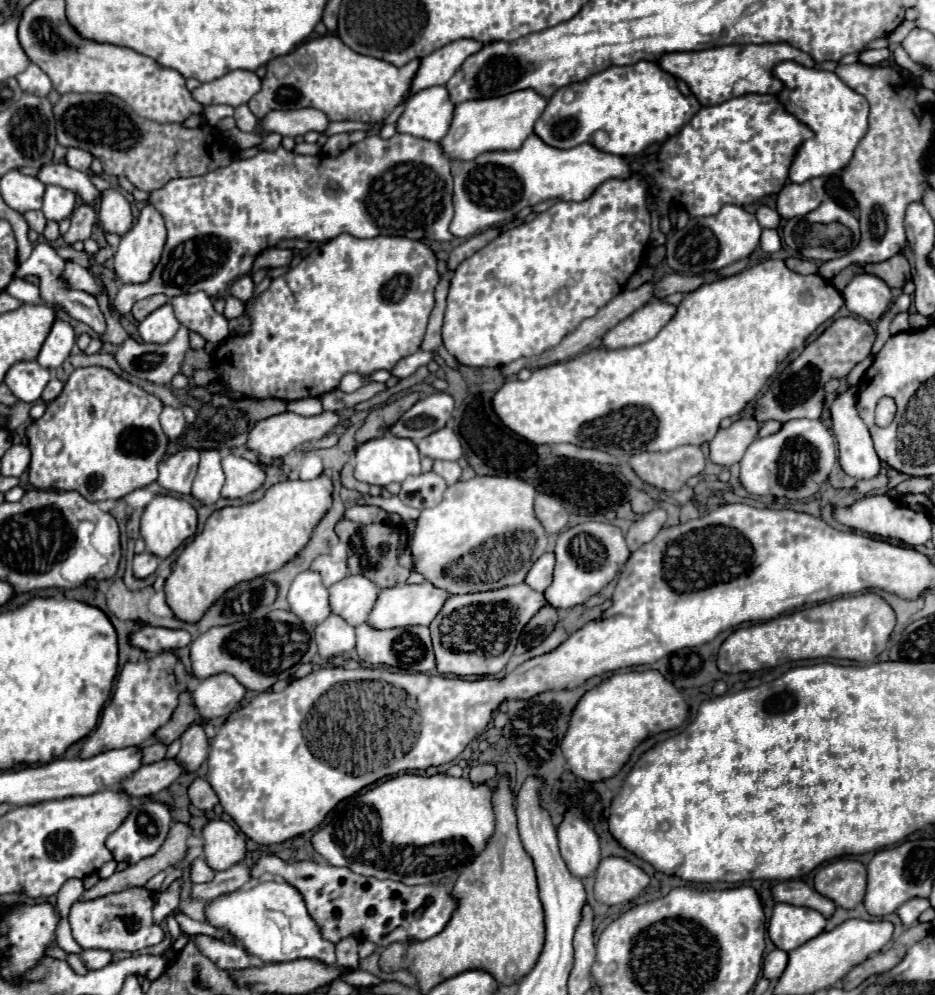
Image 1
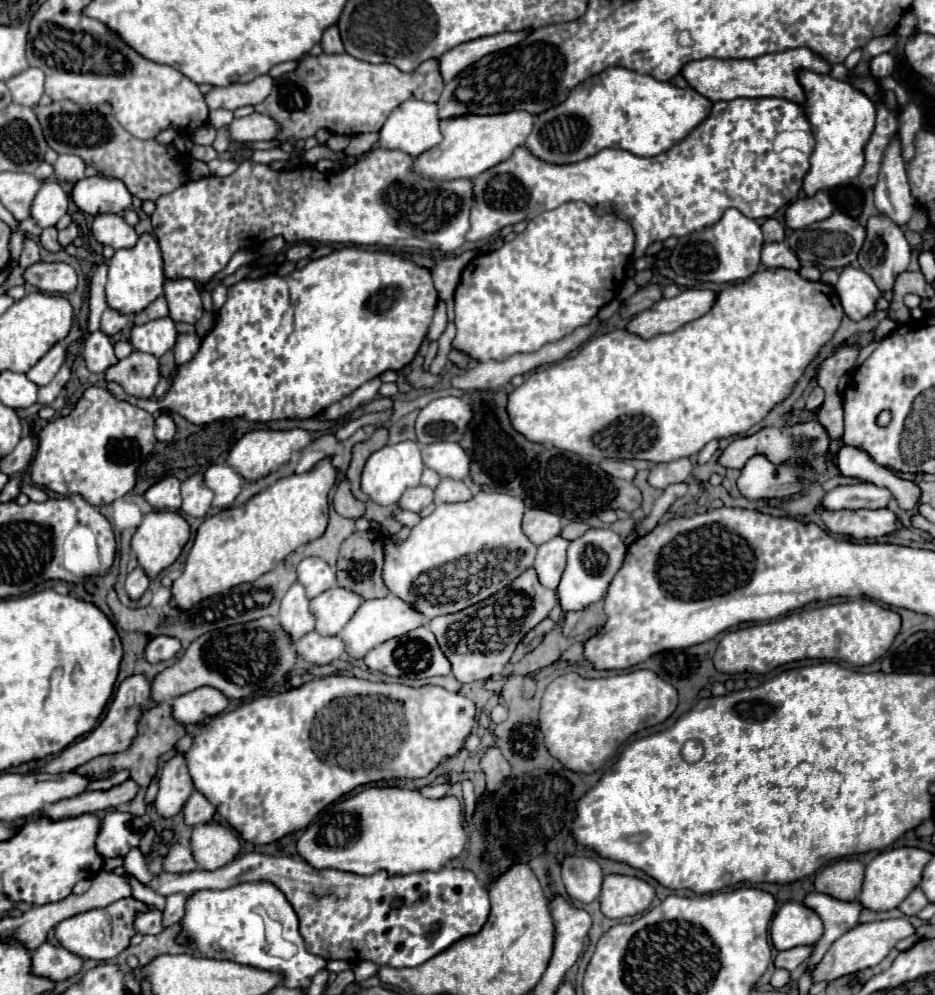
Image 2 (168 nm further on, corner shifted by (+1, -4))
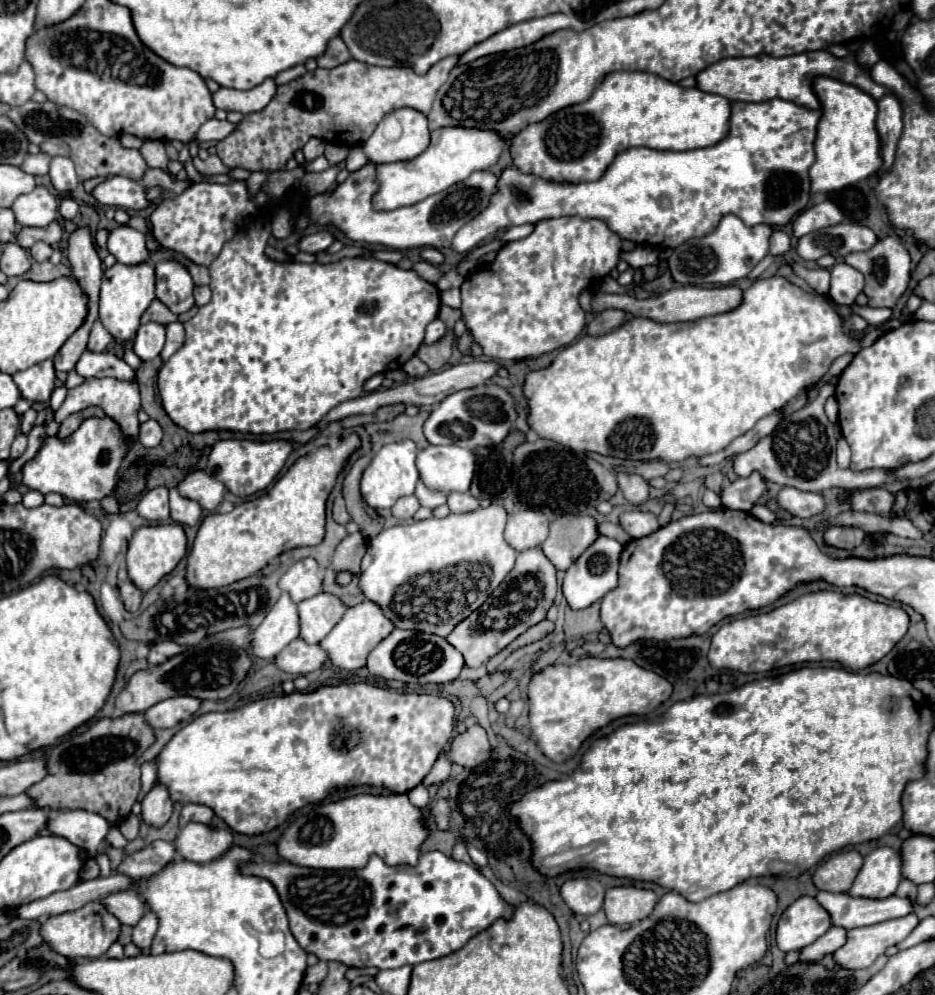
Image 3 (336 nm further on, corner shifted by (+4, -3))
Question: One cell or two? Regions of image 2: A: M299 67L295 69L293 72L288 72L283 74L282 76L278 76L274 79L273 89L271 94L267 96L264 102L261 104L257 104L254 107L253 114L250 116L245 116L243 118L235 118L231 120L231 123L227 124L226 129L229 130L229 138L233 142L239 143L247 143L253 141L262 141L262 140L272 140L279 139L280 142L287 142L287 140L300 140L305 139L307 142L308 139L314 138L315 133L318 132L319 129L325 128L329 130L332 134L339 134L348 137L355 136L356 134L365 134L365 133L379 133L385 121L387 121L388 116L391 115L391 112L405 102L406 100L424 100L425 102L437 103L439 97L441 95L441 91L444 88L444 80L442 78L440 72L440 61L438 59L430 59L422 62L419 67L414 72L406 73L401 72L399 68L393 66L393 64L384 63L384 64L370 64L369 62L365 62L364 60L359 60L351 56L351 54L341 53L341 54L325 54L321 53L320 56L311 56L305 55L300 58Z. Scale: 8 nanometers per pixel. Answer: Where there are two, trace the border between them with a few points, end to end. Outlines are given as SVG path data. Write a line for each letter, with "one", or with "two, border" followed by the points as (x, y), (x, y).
A: two, border (253, 111), (267, 115), (278, 125), (276, 138)

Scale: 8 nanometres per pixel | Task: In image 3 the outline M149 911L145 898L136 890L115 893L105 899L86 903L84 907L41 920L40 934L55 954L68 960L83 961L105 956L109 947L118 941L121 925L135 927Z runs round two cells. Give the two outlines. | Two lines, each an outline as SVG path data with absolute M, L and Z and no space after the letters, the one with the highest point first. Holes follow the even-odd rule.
M136 890L115 893L105 897L101 902L121 925L130 925L130 927L135 927L149 911L145 898Z
M99 901L86 903L84 907L48 917L40 921L40 934L55 954L63 955L68 960L83 961L99 959L105 956L109 947L118 941L121 924L108 908Z

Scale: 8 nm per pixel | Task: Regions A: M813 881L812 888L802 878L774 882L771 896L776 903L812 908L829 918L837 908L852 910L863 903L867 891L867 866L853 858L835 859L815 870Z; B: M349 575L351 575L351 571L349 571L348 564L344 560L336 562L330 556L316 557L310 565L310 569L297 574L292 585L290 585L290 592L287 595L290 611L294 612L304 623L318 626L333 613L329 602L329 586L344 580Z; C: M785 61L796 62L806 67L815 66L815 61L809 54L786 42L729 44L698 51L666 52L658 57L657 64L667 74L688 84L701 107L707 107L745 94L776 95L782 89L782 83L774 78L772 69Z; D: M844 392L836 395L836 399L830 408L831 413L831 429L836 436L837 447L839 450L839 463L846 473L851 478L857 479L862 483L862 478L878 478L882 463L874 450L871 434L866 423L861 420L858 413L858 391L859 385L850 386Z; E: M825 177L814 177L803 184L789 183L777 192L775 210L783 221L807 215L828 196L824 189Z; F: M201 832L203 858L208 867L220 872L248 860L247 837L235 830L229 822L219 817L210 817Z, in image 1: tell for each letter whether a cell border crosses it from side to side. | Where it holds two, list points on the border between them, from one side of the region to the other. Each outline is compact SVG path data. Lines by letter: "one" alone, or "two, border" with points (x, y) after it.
A: two, border (812, 888), (826, 896), (837, 907)
B: two, border (310, 569), (316, 571), (320, 575), (322, 583), (328, 587)
C: one
D: one
E: one
F: one

